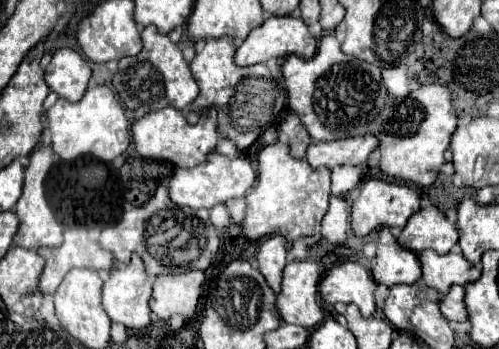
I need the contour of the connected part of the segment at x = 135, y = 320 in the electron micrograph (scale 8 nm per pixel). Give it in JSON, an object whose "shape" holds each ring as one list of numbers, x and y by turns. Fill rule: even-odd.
{"shape":[[135,253,131,257,131,263,125,267,119,267,115,271,111,271,109,281,103,285,103,309,109,315,109,319,113,323,121,323,127,329,143,329,149,325,149,297,151,297,151,281,153,277,149,277,145,273,143,261,141,257]]}

